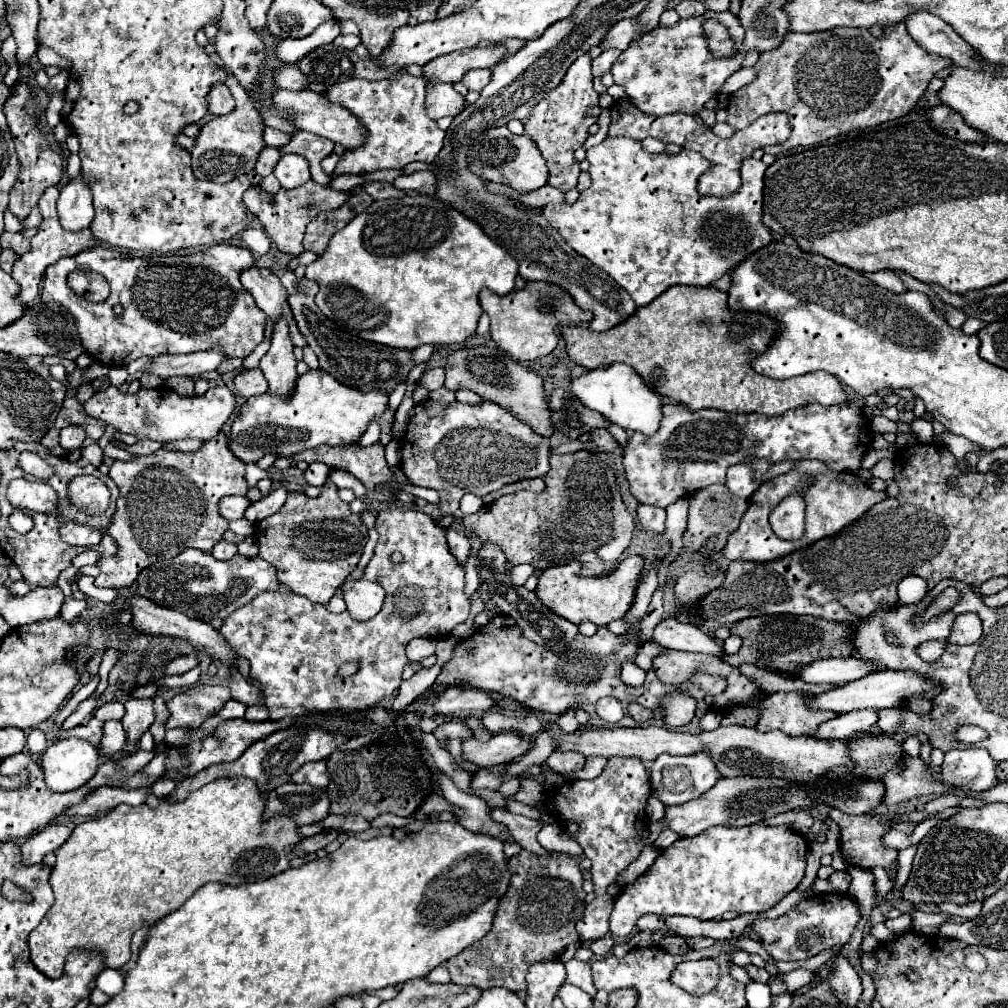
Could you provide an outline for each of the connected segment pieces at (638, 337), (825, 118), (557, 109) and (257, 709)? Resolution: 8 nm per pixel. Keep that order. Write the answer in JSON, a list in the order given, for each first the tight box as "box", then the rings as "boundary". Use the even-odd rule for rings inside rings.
[{"box":[561,286,847,416],"boundary":[[[671,286],[651,304],[639,308],[627,322],[615,326],[615,330],[593,332],[581,326],[565,326],[561,334],[567,342],[567,354],[575,364],[593,370],[597,366],[623,362],[631,366],[641,378],[645,378],[645,384],[659,396],[671,398],[677,404],[687,406],[689,410],[715,408],[723,412],[759,412],[767,416],[781,416],[787,410],[813,402],[819,402],[823,406],[843,404],[847,396],[841,382],[831,374],[805,374],[789,380],[775,380],[769,376],[761,376],[751,368],[751,360],[767,350],[767,346],[771,344],[769,340],[773,340],[777,332],[777,320],[769,318],[767,314],[747,310],[731,312],[731,308],[727,306],[727,292],[721,292],[713,286]]]},{"box":[727,22,953,156],"boundary":[[[903,22],[897,26],[885,28],[883,38],[873,38],[865,28],[833,28],[825,32],[813,32],[813,34],[791,32],[785,36],[783,46],[761,54],[759,62],[753,66],[757,72],[755,80],[729,96],[727,124],[733,126],[735,130],[741,130],[763,114],[785,112],[791,124],[791,136],[783,144],[763,148],[767,154],[779,156],[797,146],[821,144],[829,138],[837,138],[841,134],[847,134],[859,128],[879,126],[887,120],[909,114],[911,108],[917,104],[917,100],[925,94],[933,74],[947,68],[949,64],[953,62],[945,56],[927,54],[909,36]]]},{"box":[523,54,601,192],"boundary":[[[583,54],[569,66],[561,84],[553,88],[549,94],[545,94],[545,98],[541,98],[533,106],[533,110],[529,112],[529,118],[523,122],[525,134],[537,142],[543,158],[547,160],[551,186],[563,192],[577,186],[577,176],[581,170],[579,170],[579,162],[575,160],[573,152],[585,144],[585,140],[589,138],[589,126],[597,122],[599,114],[601,114],[599,94],[593,90],[591,58],[589,54]]]},{"box":[245,706,269,722],"boundary":[[[249,706],[245,712],[245,720],[247,722],[261,722],[261,720],[269,720],[269,712],[265,710],[265,706]]]}]

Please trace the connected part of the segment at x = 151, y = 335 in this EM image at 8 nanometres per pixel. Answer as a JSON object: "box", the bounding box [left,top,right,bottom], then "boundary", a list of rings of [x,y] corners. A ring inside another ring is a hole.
{"box":[43,244,267,366],"boundary":[[[217,244],[207,250],[201,250],[193,256],[131,256],[125,258],[121,252],[105,248],[105,246],[93,246],[89,250],[83,250],[75,256],[61,258],[61,262],[55,262],[45,272],[43,302],[59,302],[73,314],[79,334],[83,340],[83,346],[89,356],[95,360],[101,360],[105,366],[127,366],[129,362],[141,358],[141,356],[157,356],[157,354],[191,354],[191,352],[205,352],[215,346],[225,348],[227,358],[245,358],[253,352],[253,348],[263,340],[265,336],[265,322],[267,316],[263,310],[255,306],[253,296],[241,286],[239,274],[255,264],[255,258],[251,250],[231,246],[231,244]],[[75,270],[93,270],[107,278],[111,294],[105,302],[87,302],[85,298],[79,298],[69,286],[67,276]],[[123,304],[125,316],[117,318],[111,314],[111,306]]]}

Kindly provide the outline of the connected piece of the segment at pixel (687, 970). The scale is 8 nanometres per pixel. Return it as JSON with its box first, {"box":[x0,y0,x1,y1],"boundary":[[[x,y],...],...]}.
{"box":[673,960,719,994],"boundary":[[[697,960],[697,962],[683,962],[679,964],[673,974],[673,984],[689,990],[693,994],[705,994],[705,990],[713,990],[719,978],[719,966],[711,960]]]}

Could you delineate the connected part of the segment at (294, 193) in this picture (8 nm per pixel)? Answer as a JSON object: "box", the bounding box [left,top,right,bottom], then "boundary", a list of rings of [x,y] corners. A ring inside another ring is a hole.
{"box":[243,180,349,256],"boundary":[[[309,180],[307,184],[293,188],[293,190],[279,190],[277,194],[267,194],[265,190],[261,190],[259,186],[251,186],[245,194],[243,194],[243,204],[247,206],[247,210],[251,210],[263,230],[267,232],[267,236],[277,244],[277,248],[285,254],[297,256],[303,252],[303,234],[305,234],[305,226],[319,214],[325,210],[337,210],[339,206],[343,206],[349,198],[349,192],[341,192],[329,186],[319,186],[313,180]]]}

